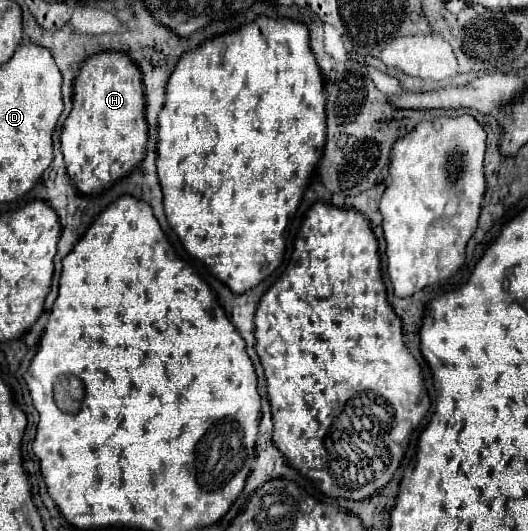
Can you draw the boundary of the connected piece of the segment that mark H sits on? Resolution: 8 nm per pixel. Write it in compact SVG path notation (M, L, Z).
M123 52L93 54L81 64L73 90L73 110L61 130L69 178L81 194L99 196L141 164L145 144L147 120L139 66Z

